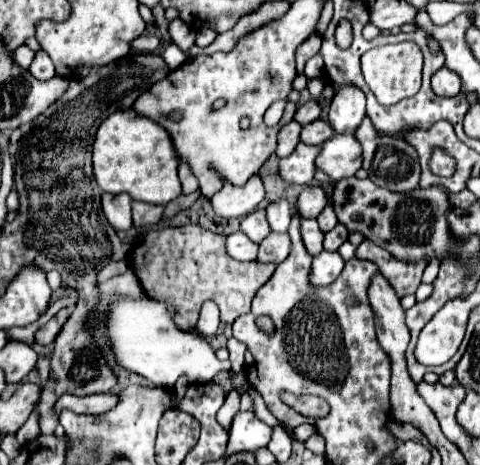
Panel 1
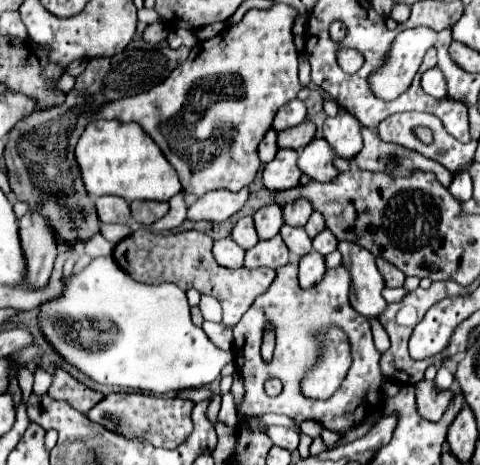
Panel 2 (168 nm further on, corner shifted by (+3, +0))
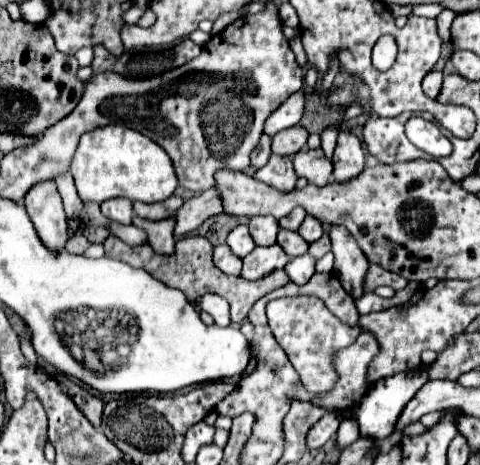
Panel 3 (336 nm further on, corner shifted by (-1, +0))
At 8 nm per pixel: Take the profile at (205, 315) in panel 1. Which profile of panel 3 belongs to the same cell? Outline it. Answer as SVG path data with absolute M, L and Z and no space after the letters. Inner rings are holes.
M208 293L208 295L200 297L200 299L196 301L196 305L198 305L202 311L210 313L210 315L214 317L214 323L216 323L216 325L220 325L220 327L228 327L228 325L230 325L230 309L228 309L228 303L226 303L222 297L216 297L216 295Z

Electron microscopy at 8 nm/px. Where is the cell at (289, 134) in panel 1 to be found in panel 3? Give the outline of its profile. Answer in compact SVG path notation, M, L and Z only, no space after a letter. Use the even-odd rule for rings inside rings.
M262 135L260 137L260 143L256 145L256 149L250 155L250 165L254 169L260 169L260 167L266 165L268 157L270 157L270 137L268 135Z

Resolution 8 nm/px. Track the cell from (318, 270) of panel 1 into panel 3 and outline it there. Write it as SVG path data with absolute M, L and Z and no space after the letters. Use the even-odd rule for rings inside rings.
M300 255L300 257L294 257L292 261L288 261L288 265L284 267L288 279L296 285L304 285L312 275L314 275L314 265L316 265L316 259L314 257L308 257L306 255Z

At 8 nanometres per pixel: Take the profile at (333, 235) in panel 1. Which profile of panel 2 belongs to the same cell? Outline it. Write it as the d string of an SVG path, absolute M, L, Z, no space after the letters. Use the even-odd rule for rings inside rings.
M324 229L322 233L318 233L318 235L312 239L312 245L314 245L314 249L316 249L318 253L328 255L328 253L336 251L336 247L338 247L338 239L334 237L334 233L332 233L330 229Z

